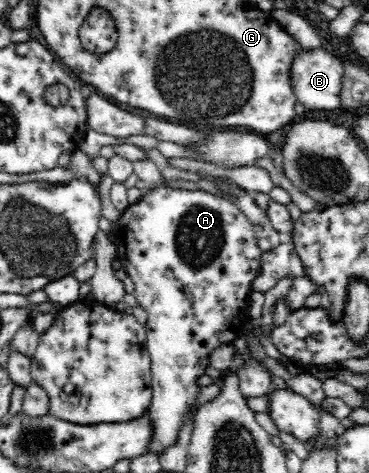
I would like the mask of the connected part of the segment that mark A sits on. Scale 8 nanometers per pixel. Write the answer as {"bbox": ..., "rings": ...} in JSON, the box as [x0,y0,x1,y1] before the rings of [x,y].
{"bbox":[112,186,263,457],"rings":[[[156,186],[148,188],[136,203],[122,212],[112,240],[117,249],[116,258],[134,282],[134,297],[148,315],[145,348],[152,360],[153,389],[147,412],[153,431],[148,452],[160,457],[166,447],[176,443],[178,431],[186,423],[186,413],[198,401],[201,387],[198,377],[202,377],[206,367],[210,366],[210,353],[244,336],[244,325],[250,319],[248,307],[252,283],[260,273],[263,253],[251,221],[226,197],[208,191]]]}

